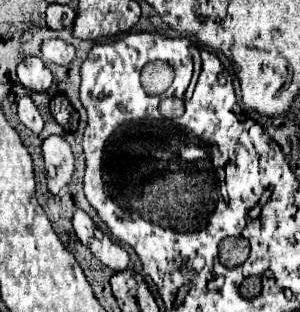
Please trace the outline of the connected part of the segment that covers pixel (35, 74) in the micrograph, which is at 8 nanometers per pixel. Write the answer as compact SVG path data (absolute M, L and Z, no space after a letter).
M26 57L18 65L18 79L26 89L34 93L44 93L52 85L52 73L40 57Z

